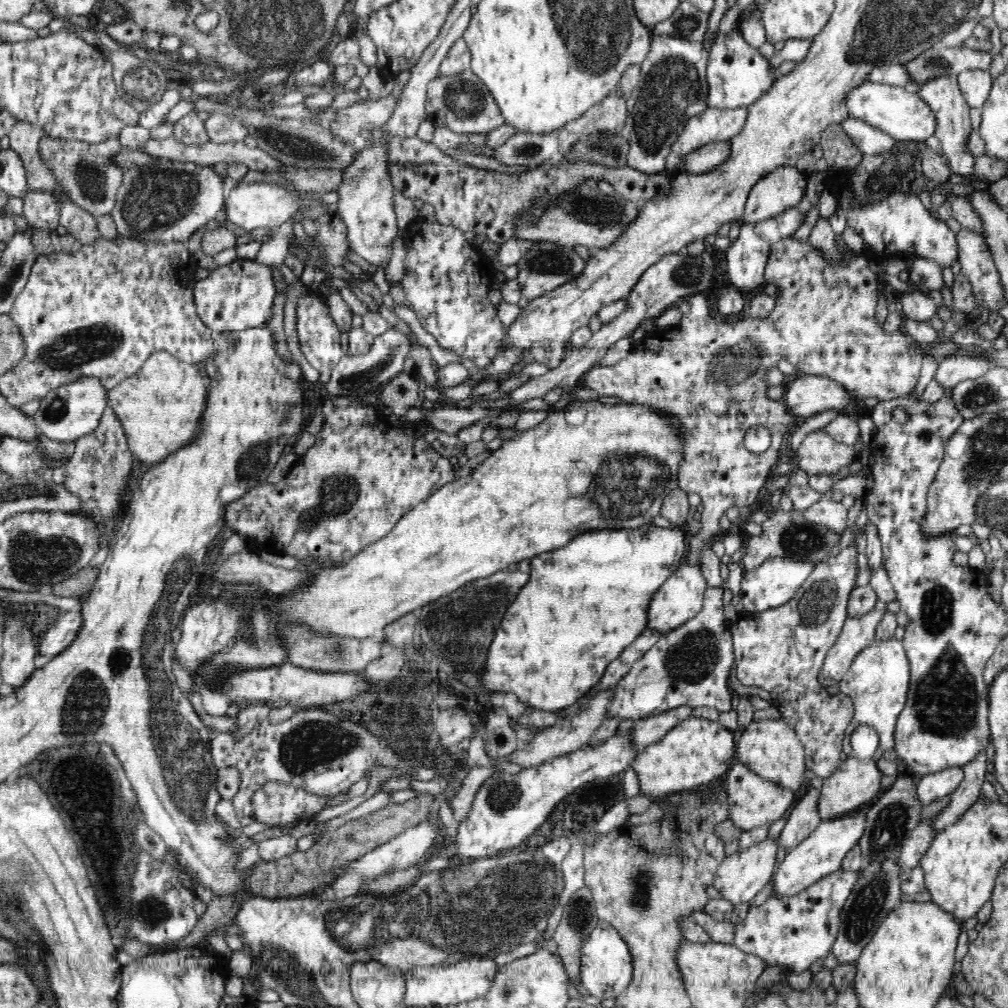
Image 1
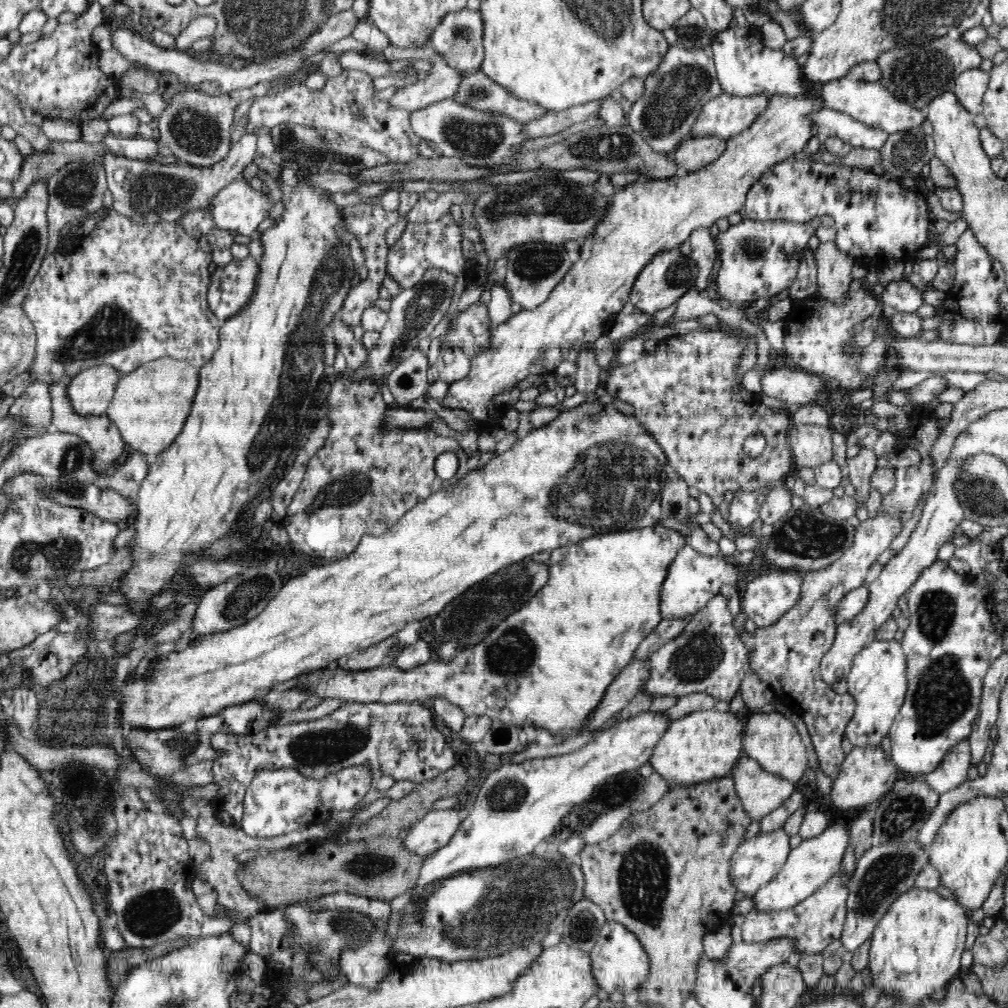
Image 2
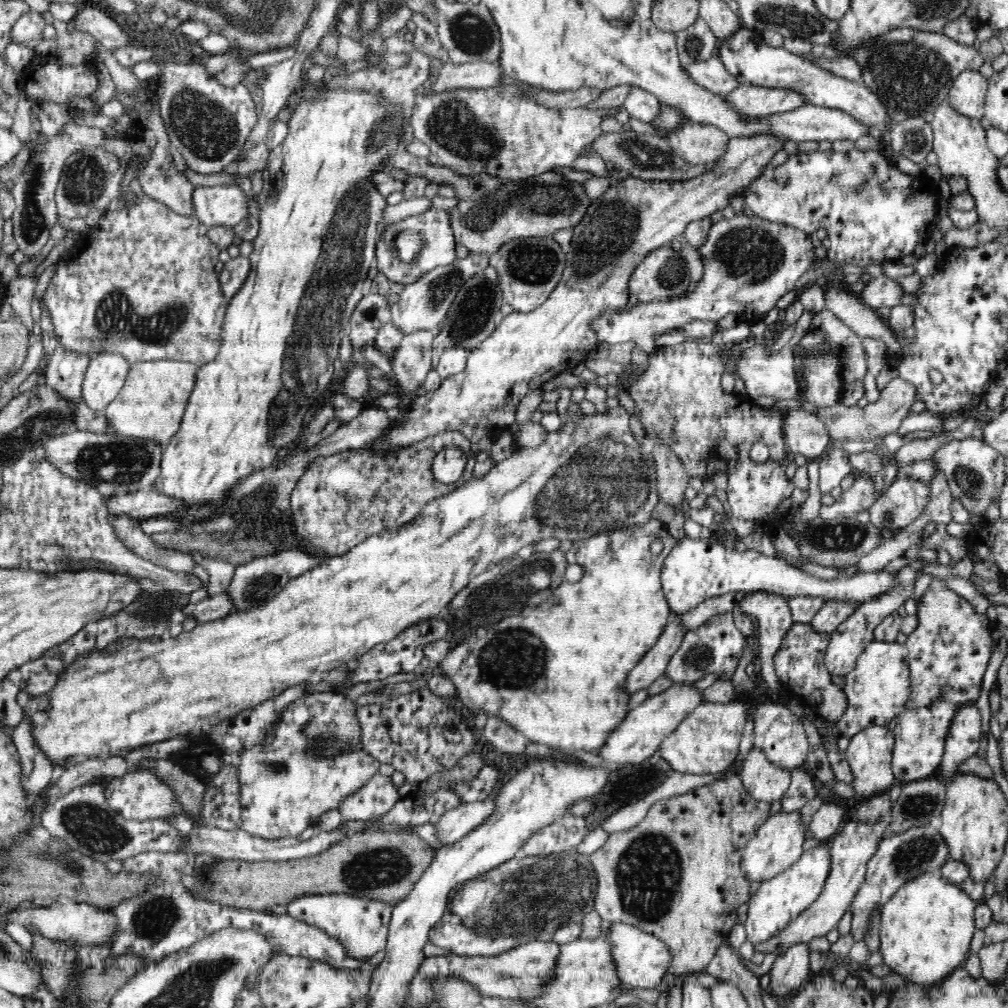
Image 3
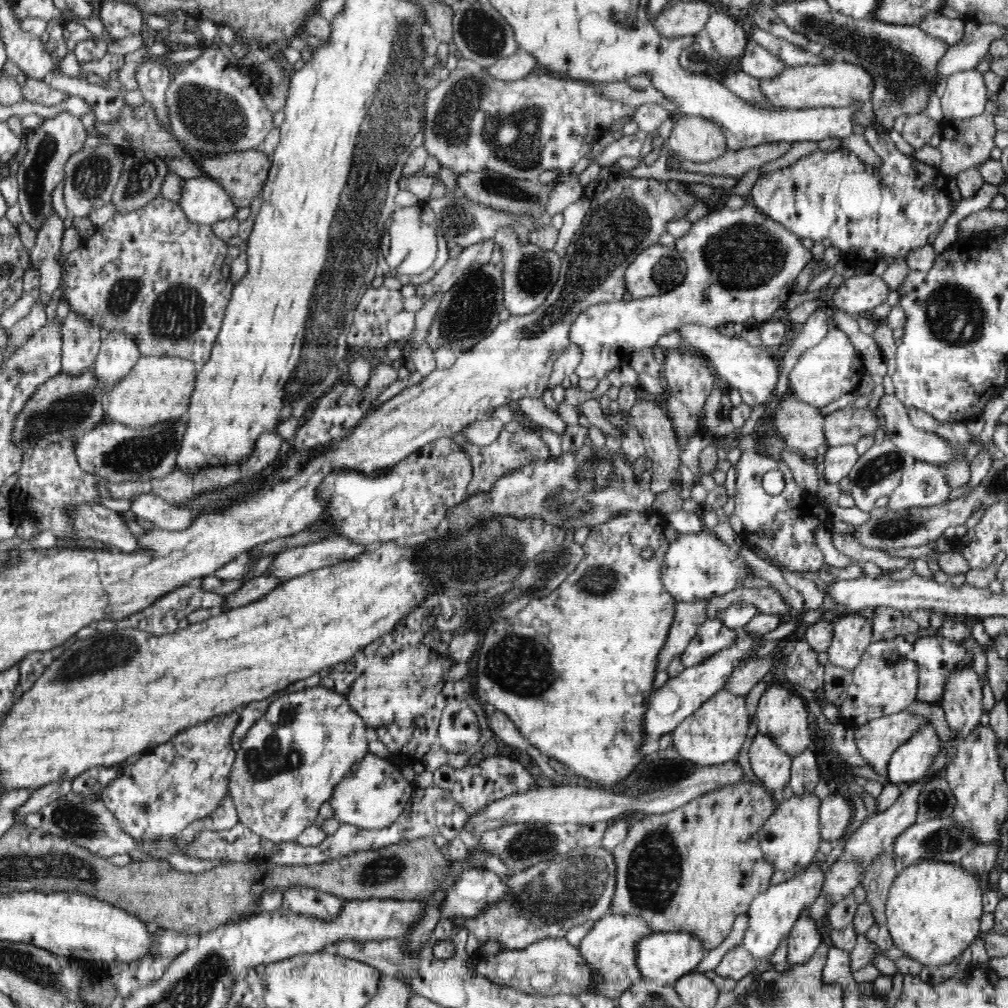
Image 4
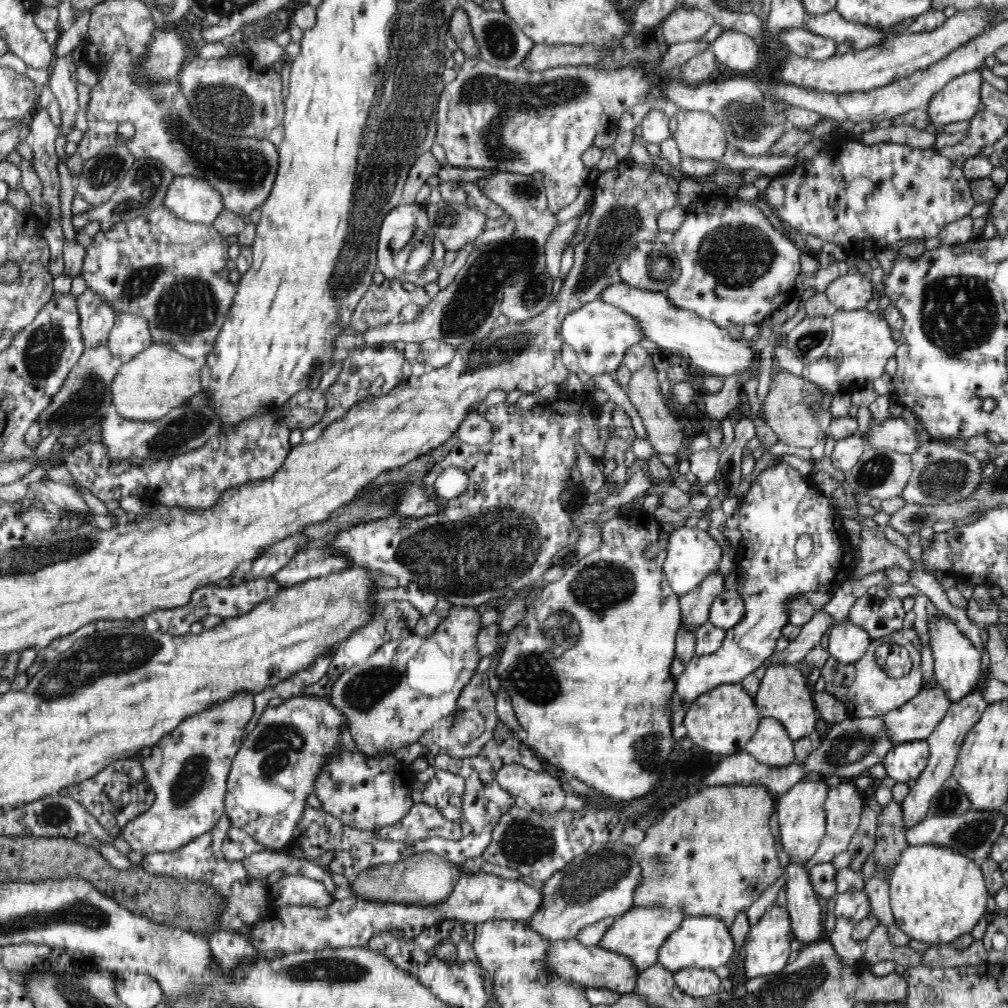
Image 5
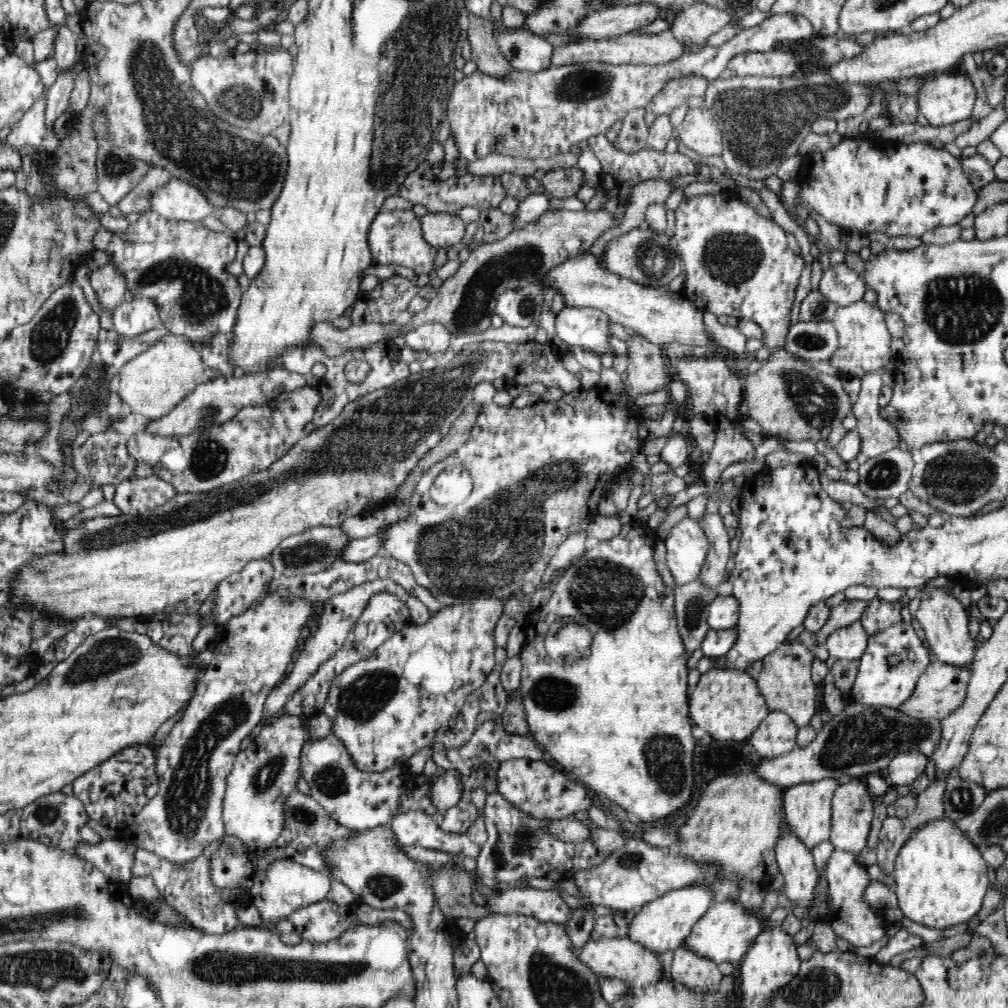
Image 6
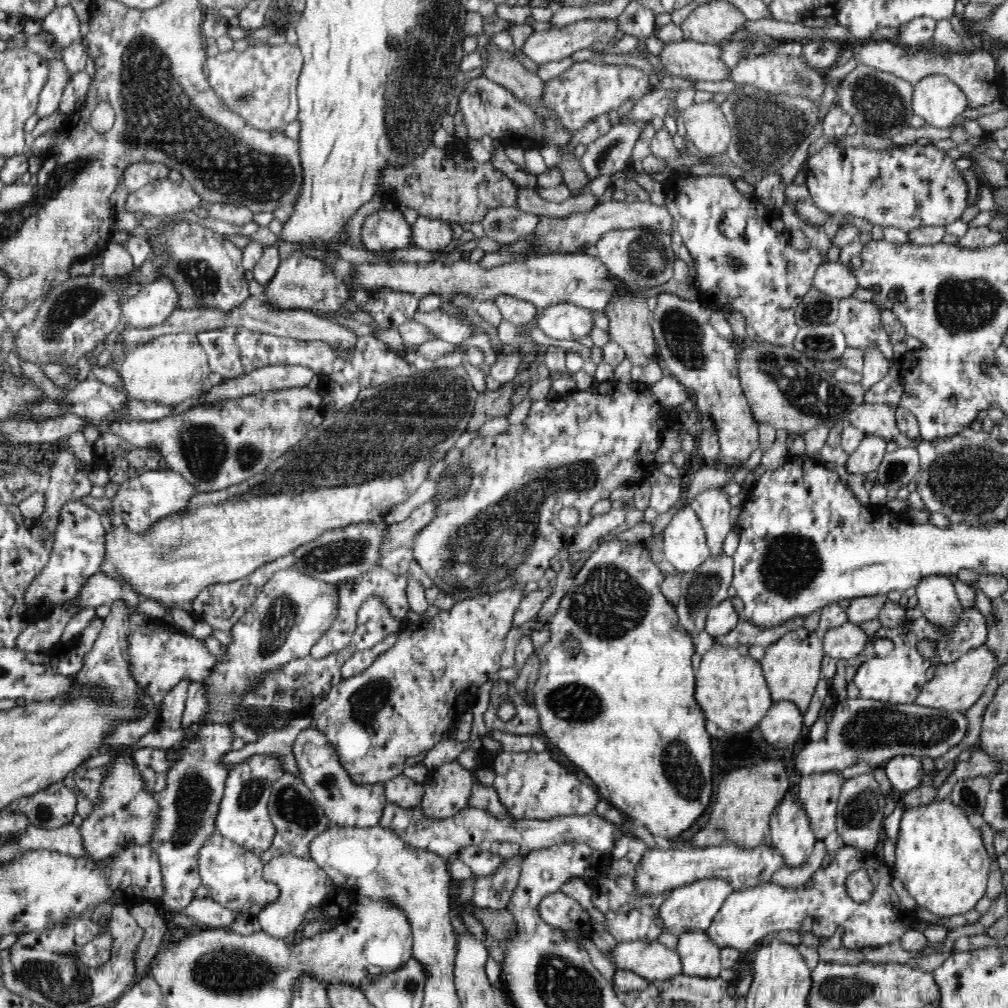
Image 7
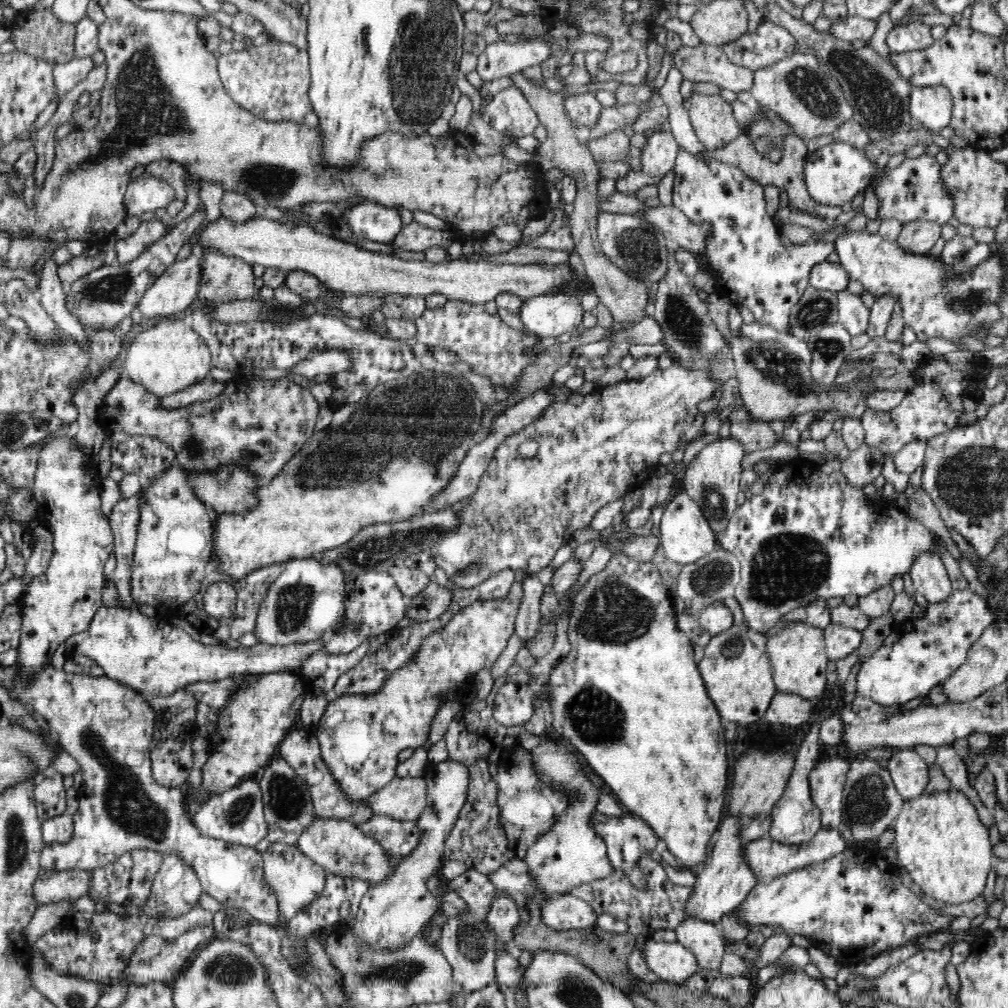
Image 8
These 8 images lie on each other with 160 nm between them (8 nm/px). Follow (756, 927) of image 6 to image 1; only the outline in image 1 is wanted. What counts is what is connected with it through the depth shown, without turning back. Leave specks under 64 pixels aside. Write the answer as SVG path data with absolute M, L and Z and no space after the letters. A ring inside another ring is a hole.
M599 920L590 938L581 944L581 985L596 999L616 999L630 986L632 975L633 964L626 941L610 923Z

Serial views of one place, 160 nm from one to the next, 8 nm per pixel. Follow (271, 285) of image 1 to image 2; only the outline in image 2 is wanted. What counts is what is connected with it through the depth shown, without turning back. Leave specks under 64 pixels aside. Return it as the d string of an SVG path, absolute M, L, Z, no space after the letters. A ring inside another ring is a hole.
M248 256L243 260L234 259L211 274L208 305L218 320L226 322L250 303L259 273L259 263Z

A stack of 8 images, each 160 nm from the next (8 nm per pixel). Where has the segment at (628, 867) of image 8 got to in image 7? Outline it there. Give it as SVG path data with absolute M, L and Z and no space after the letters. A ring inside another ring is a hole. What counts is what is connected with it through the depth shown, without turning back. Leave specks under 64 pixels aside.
M388 802L384 806L384 810L382 810L380 825L394 831L407 844L421 850L437 853L442 859L447 861L460 848L474 844L486 846L490 842L494 842L494 840L518 843L522 854L528 854L535 849L544 849L550 845L562 842L585 842L586 845L589 845L596 852L610 854L611 848L616 844L614 834L616 832L625 833L624 830L604 820L596 812L584 815L557 816L550 820L514 819L512 816L508 816L504 820L498 820L488 811L467 805L457 817L436 821L426 818L420 806L414 808L414 810L403 810L402 807Z

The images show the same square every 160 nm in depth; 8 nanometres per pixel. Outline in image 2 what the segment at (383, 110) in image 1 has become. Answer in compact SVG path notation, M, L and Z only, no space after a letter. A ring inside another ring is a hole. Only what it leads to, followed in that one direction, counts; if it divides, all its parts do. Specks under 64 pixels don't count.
M429 40L423 48L414 49L398 49L396 45L389 45L383 50L383 54L386 60L428 60L431 62L432 67L428 74L422 75L417 81L412 81L411 85L400 87L394 95L387 100L389 106L394 108L403 108L408 112L414 112L421 108L426 108L429 104L438 102L444 99L452 98L453 94L457 91L458 85L462 82L462 79L466 76L466 73L461 72L452 68L445 59L437 52L436 49L432 48L432 42Z

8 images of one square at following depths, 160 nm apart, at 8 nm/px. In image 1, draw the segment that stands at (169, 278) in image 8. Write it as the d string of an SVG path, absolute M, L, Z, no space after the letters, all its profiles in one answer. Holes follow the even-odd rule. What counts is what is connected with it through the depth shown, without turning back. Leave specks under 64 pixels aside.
M94 377L79 379L71 384L54 388L45 397L40 398L39 409L33 415L37 430L56 442L78 440L98 426L105 408L109 406L107 389Z

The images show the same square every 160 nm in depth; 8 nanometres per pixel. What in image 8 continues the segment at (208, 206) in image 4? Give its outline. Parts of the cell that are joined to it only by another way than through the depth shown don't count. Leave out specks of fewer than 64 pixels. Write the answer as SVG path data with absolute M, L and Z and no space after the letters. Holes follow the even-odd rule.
M143 174L126 187L124 203L127 214L136 216L167 208L172 200L174 188L166 180Z

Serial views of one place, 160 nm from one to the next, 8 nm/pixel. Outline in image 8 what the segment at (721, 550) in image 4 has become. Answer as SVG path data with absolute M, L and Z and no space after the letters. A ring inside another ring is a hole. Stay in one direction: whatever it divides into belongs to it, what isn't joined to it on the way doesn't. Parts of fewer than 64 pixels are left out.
M678 493L668 504L665 504L659 529L665 555L670 560L683 565L692 564L699 558L710 554L716 546L715 532L710 528L697 501L692 500L688 493Z

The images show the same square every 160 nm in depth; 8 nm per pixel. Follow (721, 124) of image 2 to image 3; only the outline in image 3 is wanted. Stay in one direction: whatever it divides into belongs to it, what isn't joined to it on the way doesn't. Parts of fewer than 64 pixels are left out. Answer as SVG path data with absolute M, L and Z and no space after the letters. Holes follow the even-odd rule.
M740 85L723 95L728 106L747 120L764 118L778 112L790 112L807 104L805 96L789 88Z

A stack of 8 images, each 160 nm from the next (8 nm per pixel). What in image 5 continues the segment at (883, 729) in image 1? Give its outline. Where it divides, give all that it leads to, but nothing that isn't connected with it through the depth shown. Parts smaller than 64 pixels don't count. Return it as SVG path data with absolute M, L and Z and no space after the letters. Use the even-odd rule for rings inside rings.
M902 627L898 634L892 634L892 636L886 635L886 638L880 637L879 639L871 639L871 643L868 645L866 654L855 661L855 679L852 686L849 688L847 699L844 701L847 709L848 717L852 719L856 718L875 718L882 717L883 714L891 712L892 710L901 708L903 704L906 704L909 700L912 700L914 696L918 696L922 689L922 671L920 670L920 657L921 649L923 648L923 639L920 639L915 630L906 630ZM902 638L916 638L914 643L914 650L908 649L910 652L910 659L912 659L912 666L910 672L902 678L892 678L888 676L876 662L875 652L878 646L884 644L886 640L892 644L902 644Z

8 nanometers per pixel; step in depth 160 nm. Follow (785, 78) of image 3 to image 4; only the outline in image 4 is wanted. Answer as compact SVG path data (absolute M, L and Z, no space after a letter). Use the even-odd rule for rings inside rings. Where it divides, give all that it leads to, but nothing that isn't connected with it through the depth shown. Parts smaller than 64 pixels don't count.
M751 38L746 43L746 48L739 61L742 71L754 78L768 79L782 74L786 63L774 56L767 48L758 45Z

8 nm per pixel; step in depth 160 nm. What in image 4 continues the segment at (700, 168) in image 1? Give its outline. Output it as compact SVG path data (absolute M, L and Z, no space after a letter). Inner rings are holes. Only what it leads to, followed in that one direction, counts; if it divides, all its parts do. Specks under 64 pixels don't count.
M682 116L666 142L675 154L698 163L716 161L729 150L718 124L698 116Z

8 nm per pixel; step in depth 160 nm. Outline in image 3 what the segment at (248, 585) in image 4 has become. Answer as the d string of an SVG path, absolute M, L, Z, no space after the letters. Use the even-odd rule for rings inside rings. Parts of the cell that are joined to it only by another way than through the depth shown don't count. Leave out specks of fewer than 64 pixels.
M227 591L208 596L197 604L188 603L181 608L184 616L193 616L197 624L220 619L233 610L233 600Z

